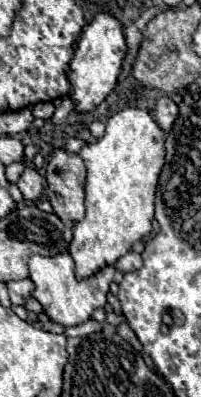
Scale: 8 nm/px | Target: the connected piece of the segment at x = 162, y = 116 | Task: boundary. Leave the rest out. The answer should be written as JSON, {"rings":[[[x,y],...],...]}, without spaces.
{"rings":[[[168,96],[158,98],[158,102],[156,102],[156,106],[154,106],[154,120],[158,122],[158,126],[160,126],[164,132],[168,132],[168,130],[172,128],[176,116],[178,116],[178,106],[176,106]]]}

